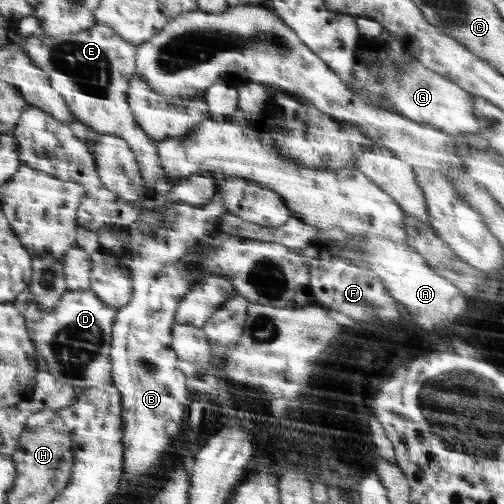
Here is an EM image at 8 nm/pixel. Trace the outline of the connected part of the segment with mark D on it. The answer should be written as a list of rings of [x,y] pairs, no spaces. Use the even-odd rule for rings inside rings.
[[[25,289],[20,293],[13,305],[17,307],[26,317],[27,330],[38,348],[39,356],[47,362],[48,370],[61,381],[72,383],[76,390],[90,389],[91,387],[110,385],[114,381],[113,367],[111,362],[112,325],[115,324],[115,317],[118,312],[114,307],[104,303],[99,295],[87,290],[71,290],[59,300],[59,304],[48,314],[43,314],[42,309],[36,301],[35,295]]]

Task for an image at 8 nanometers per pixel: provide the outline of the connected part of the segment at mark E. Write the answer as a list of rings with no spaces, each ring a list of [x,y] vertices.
[[[95,24],[88,30],[70,34],[34,31],[22,50],[47,74],[51,87],[62,95],[76,120],[99,133],[119,136],[130,145],[146,189],[150,188],[156,194],[168,194],[174,188],[163,171],[158,142],[136,122],[130,107],[127,90],[134,79],[138,46],[126,42],[111,27]]]

